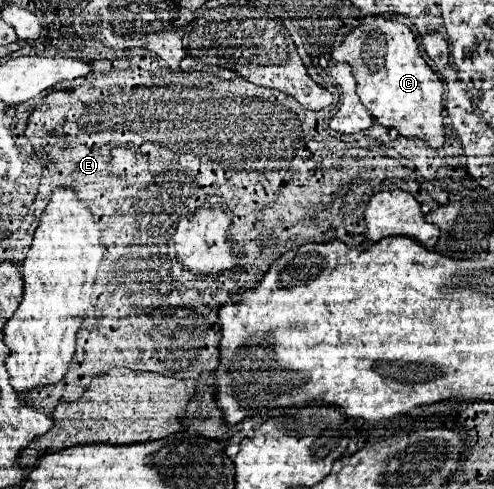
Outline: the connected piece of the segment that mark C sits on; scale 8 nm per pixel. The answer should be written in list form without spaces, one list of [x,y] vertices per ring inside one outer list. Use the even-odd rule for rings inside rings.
[[[375,16],[367,24],[353,28],[331,56],[353,66],[357,96],[379,124],[395,128],[401,136],[421,138],[431,148],[443,146],[443,84],[419,54],[415,34],[407,24],[397,18]]]

